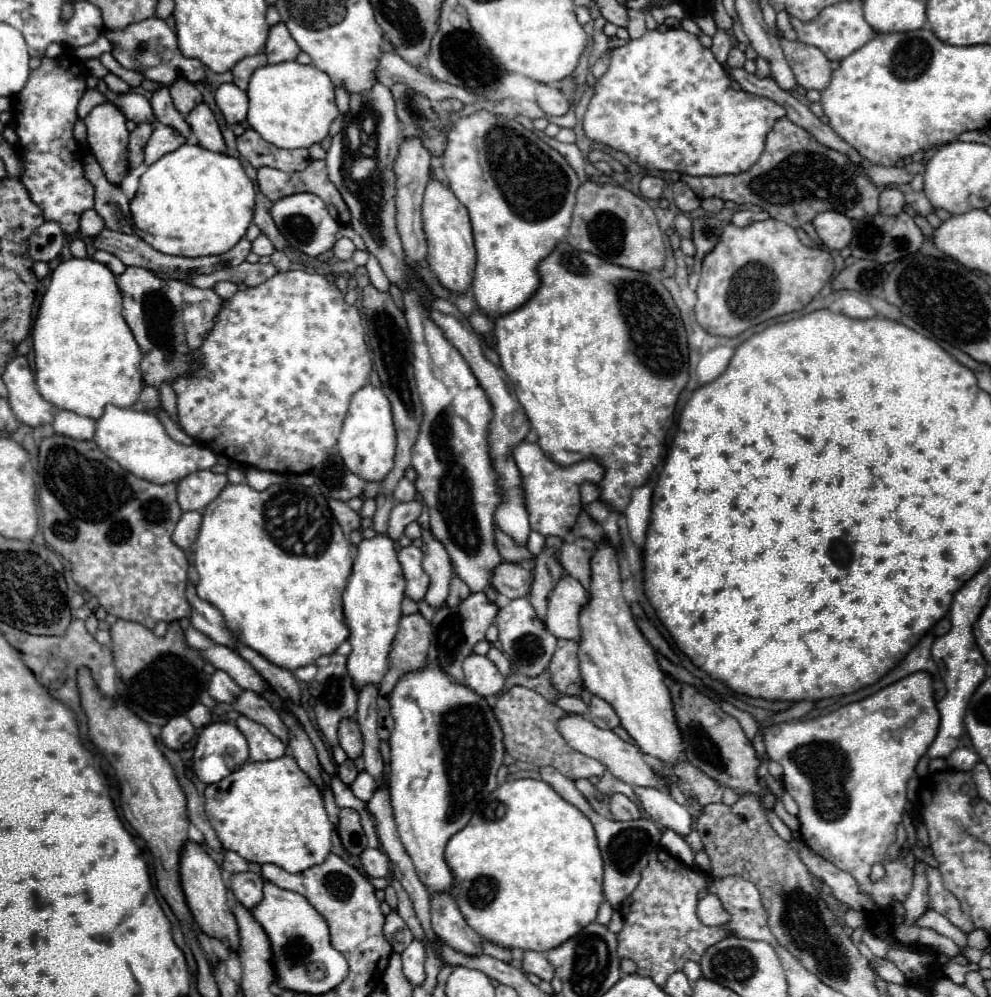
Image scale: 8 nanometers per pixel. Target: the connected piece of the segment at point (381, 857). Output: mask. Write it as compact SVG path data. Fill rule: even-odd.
M365 849L361 853L361 863L369 877L387 877L389 857L381 849Z

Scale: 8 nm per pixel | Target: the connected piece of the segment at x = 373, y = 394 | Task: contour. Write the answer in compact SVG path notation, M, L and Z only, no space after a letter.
M365 385L351 397L351 405L337 441L337 451L347 469L363 477L365 481L381 481L393 469L395 427L391 417L391 405L379 387Z

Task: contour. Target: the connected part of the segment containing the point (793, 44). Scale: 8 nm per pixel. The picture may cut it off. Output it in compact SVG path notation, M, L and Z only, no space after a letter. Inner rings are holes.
M779 37L781 49L785 53L785 59L797 79L797 83L805 89L825 89L831 79L831 61L827 69L827 57L821 49L801 43L801 41L787 41L785 37Z

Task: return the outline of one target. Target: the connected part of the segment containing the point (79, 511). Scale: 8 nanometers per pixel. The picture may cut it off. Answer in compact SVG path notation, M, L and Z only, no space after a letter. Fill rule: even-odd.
M20 424L16 432L19 437L13 437L13 435L6 435L4 437L11 437L13 441L17 441L29 455L29 467L31 467L31 475L33 475L33 485L35 485L35 503L37 503L37 533L31 537L31 539L23 539L23 541L29 541L33 545L45 545L49 549L53 549L59 557L61 557L61 565L63 565L63 577L65 577L65 585L73 582L78 587L81 587L84 591L87 591L89 595L95 595L99 599L99 605L119 617L119 619L127 619L127 621L135 621L135 623L141 623L145 625L147 629L153 629L159 621L165 621L165 623L171 623L171 621L179 621L183 617L189 617L189 601L185 599L185 585L187 585L187 557L183 553L183 549L179 549L173 539L171 539L171 533L179 521L179 517L183 515L183 511L179 509L179 503L177 503L177 497L175 497L175 489L177 489L177 483L165 483L165 485L157 485L157 483L151 483L151 481L145 481L145 479L139 479L135 477L133 473L125 471L123 467L119 467L117 461L109 459L97 445L95 441L77 441L77 439L71 439L71 437L63 437L63 435L51 435L47 439L40 441L40 427L32 428L24 424ZM145 533L151 533L153 535L153 543L145 541Z

